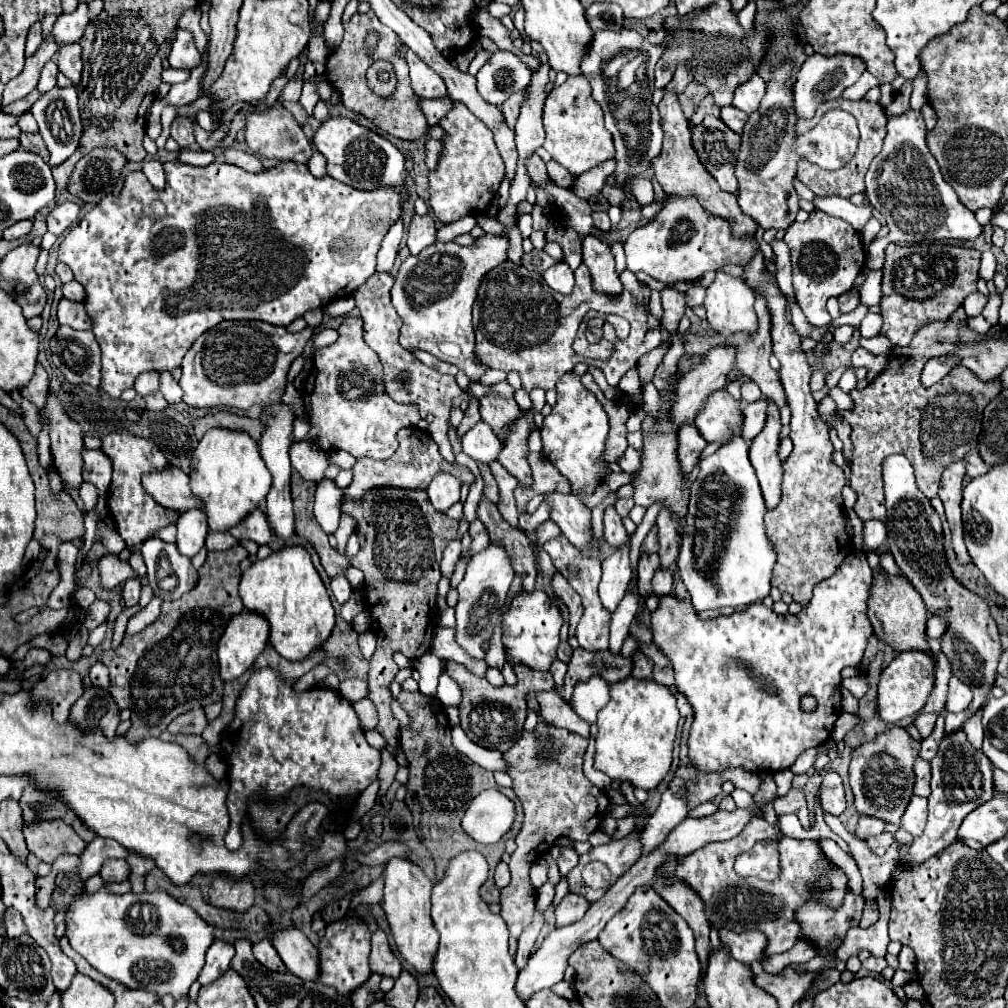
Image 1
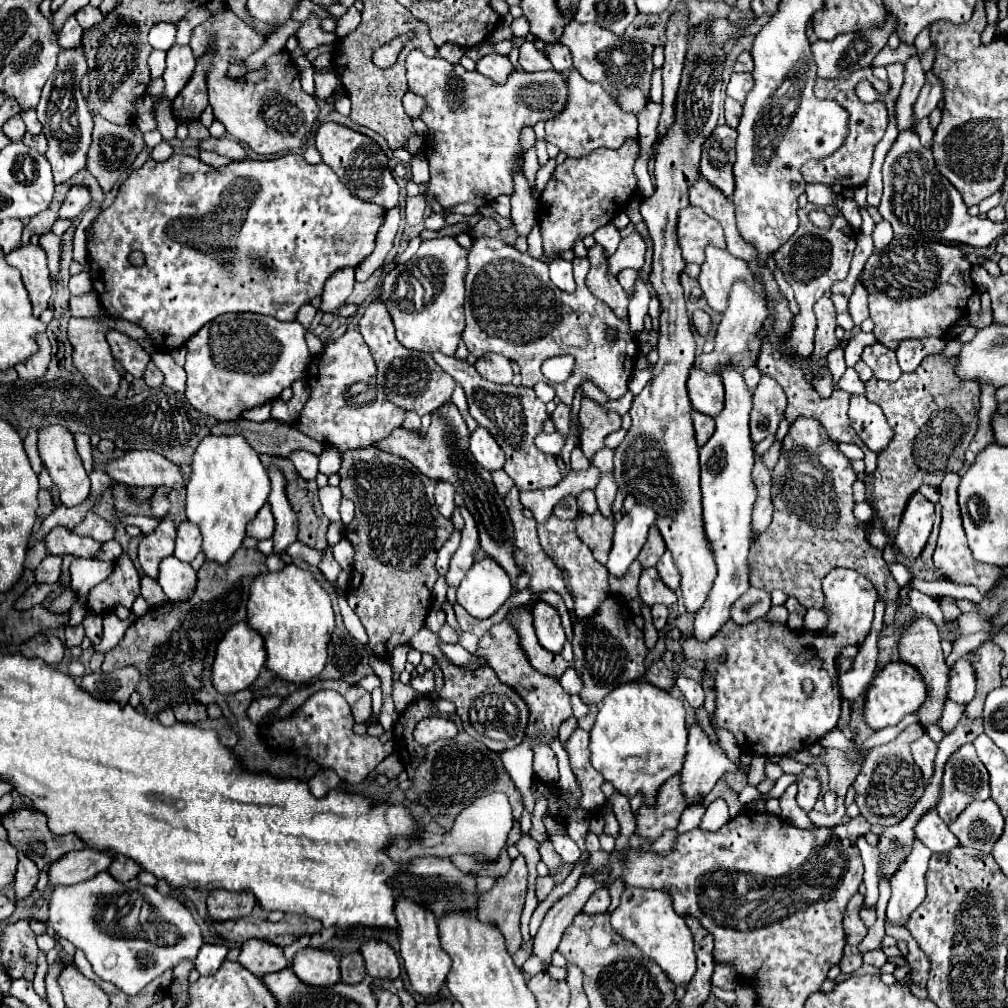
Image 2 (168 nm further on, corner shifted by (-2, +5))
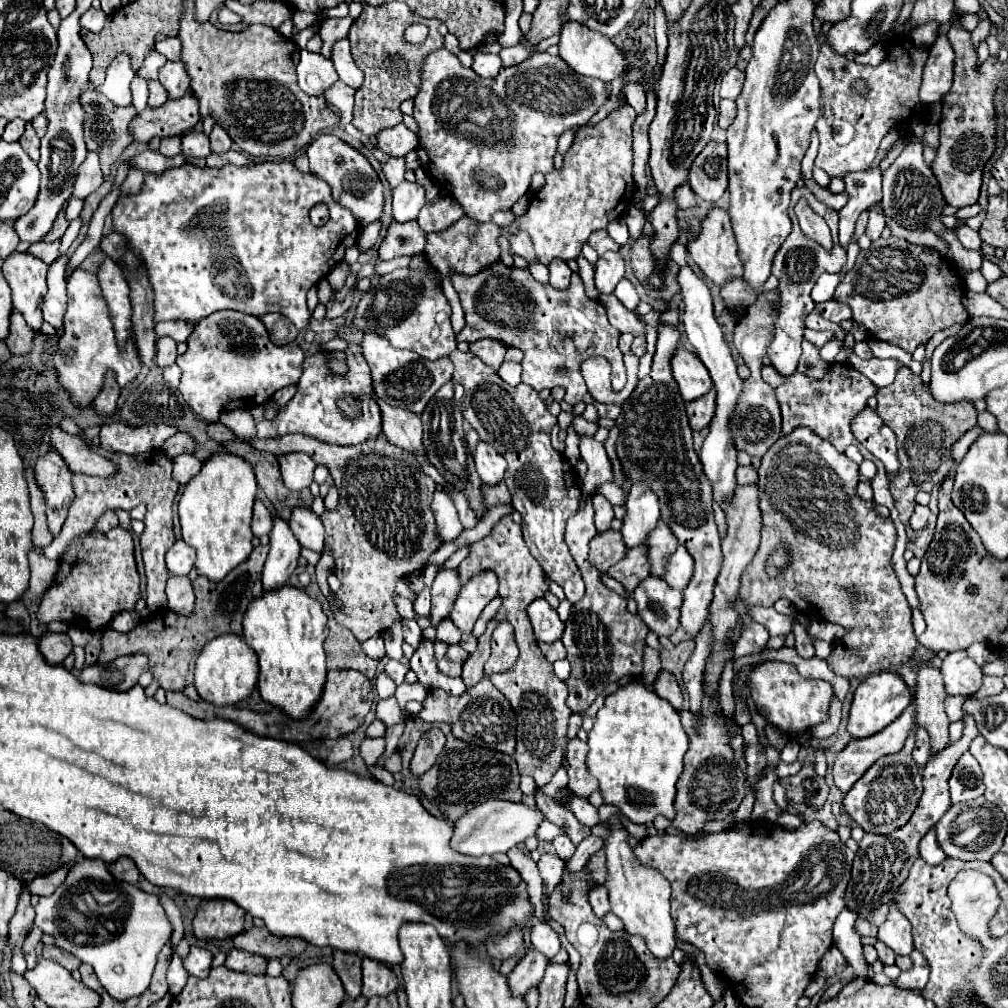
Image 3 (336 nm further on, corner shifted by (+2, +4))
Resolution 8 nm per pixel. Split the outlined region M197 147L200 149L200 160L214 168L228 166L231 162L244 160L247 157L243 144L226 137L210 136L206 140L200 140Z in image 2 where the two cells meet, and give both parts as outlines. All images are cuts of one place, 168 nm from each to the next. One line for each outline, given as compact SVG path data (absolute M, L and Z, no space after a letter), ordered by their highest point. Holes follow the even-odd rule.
M210 136L206 140L200 140L197 147L200 151L214 152L234 161L244 160L247 157L247 151L243 144L226 137L213 138L213 136Z
M200 151L199 156L200 160L202 160L204 164L208 164L214 168L228 166L231 162L235 162L231 158L220 156L219 154L208 151Z

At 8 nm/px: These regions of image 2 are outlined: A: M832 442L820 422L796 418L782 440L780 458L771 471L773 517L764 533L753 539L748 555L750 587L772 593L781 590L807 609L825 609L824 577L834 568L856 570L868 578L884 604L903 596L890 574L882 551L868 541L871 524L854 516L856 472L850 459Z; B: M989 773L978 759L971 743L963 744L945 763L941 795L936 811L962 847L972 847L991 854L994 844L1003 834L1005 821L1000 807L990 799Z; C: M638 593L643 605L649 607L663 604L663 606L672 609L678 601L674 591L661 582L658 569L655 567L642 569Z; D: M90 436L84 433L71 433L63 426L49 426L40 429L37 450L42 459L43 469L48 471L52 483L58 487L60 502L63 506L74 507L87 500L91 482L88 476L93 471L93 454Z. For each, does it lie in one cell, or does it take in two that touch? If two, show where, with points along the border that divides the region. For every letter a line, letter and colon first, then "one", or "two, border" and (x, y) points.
A: one
B: two, border (989, 799), (975, 800), (969, 803), (951, 825)
C: one
D: two, border (73, 433), (73, 441), (77, 453), (87, 473)

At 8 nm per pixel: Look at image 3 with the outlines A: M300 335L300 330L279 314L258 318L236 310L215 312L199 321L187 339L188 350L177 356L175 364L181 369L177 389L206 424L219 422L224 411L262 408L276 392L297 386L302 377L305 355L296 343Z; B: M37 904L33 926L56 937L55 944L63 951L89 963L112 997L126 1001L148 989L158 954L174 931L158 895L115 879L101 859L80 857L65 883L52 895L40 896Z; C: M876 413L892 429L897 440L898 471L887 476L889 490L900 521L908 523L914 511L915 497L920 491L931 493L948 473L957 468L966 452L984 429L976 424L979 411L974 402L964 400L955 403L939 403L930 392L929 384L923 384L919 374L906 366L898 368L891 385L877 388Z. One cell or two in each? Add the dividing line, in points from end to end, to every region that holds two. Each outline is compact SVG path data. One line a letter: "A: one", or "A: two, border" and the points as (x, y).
A: two, border (260, 318), (269, 338), (275, 343), (283, 344), (295, 340)
B: one
C: two, border (976, 425), (972, 426), (951, 447), (951, 456), (958, 462)

